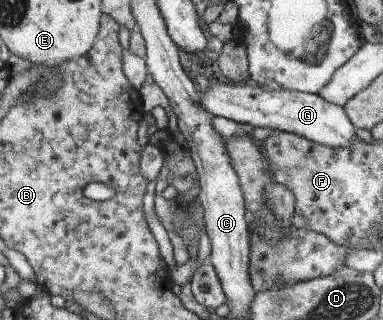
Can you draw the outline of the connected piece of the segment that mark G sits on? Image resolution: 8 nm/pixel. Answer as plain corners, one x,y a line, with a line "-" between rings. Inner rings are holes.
217,80
208,91
199,93
201,103
213,115
253,125
253,128
269,128
288,132
311,142
331,148
349,147
356,138
353,125
345,115
343,107
323,101
317,94
289,92
283,89
267,91
249,83
236,85
233,82

